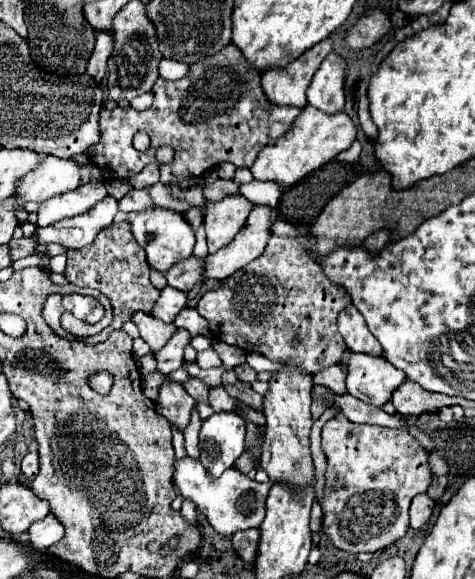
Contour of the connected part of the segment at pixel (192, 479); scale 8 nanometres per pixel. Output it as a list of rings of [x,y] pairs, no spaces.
[[[189,456],[175,462],[173,482],[179,488],[179,494],[183,498],[193,500],[199,512],[207,518],[207,522],[223,536],[231,536],[239,530],[259,528],[265,518],[265,500],[271,490],[271,482],[259,484],[255,480],[249,480],[235,468],[225,470],[219,478],[211,478],[209,474],[205,474],[205,468],[199,460],[193,460]]]

